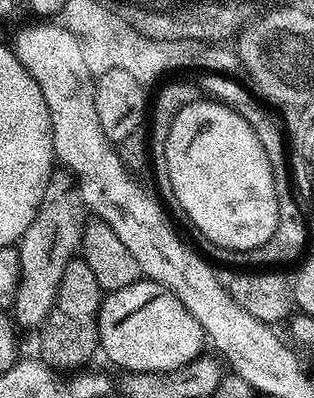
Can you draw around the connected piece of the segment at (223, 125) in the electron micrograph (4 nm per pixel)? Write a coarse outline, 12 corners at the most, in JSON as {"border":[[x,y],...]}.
{"border":[[222,101],[185,105],[169,185],[213,245],[277,229],[273,169]]}

